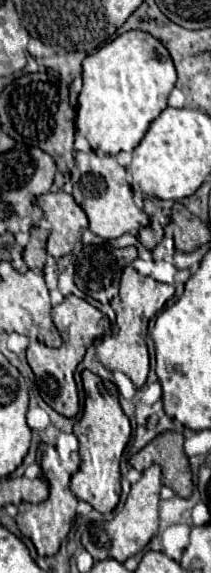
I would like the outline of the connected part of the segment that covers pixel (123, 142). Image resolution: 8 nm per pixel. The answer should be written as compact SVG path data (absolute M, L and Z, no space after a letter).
M127 31L119 35L83 59L83 89L79 93L75 119L77 133L81 133L89 141L91 149L97 149L99 153L117 155L119 151L133 151L145 137L153 119L167 107L167 97L175 87L175 81L177 73L171 55L161 41L145 31Z

